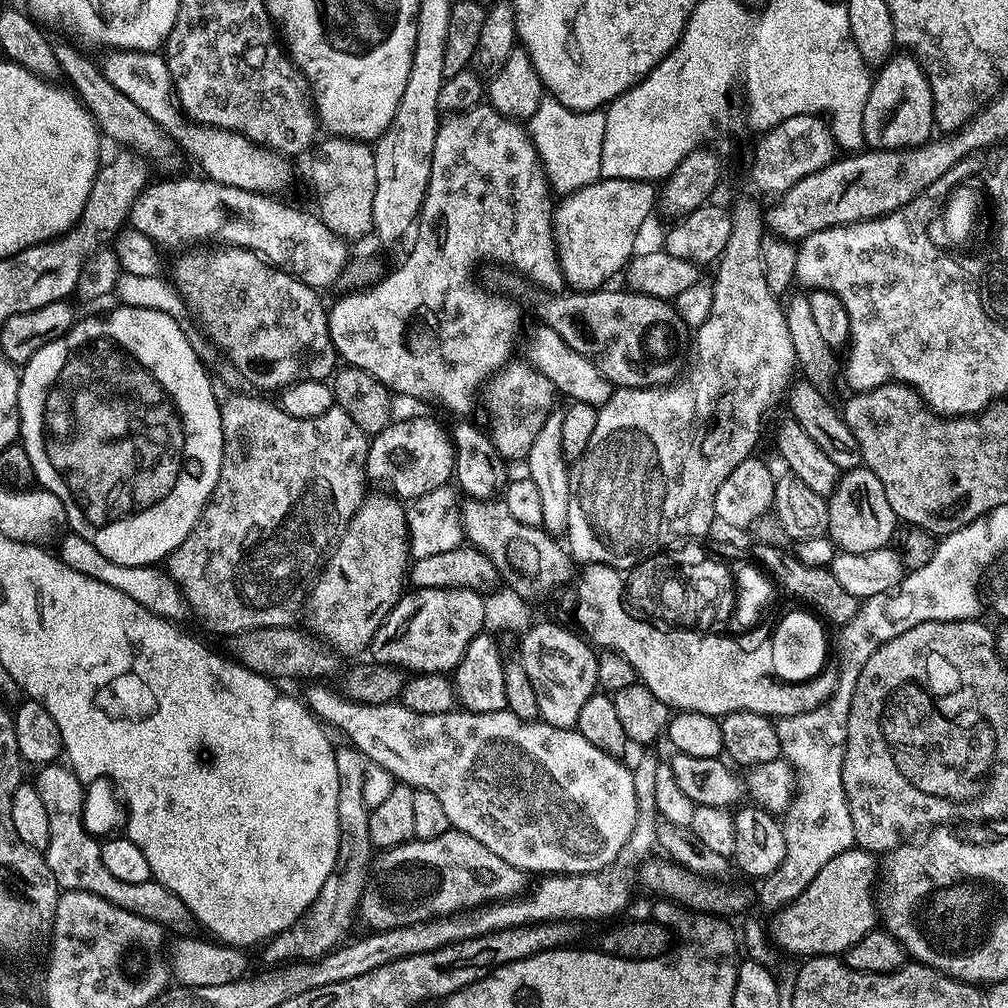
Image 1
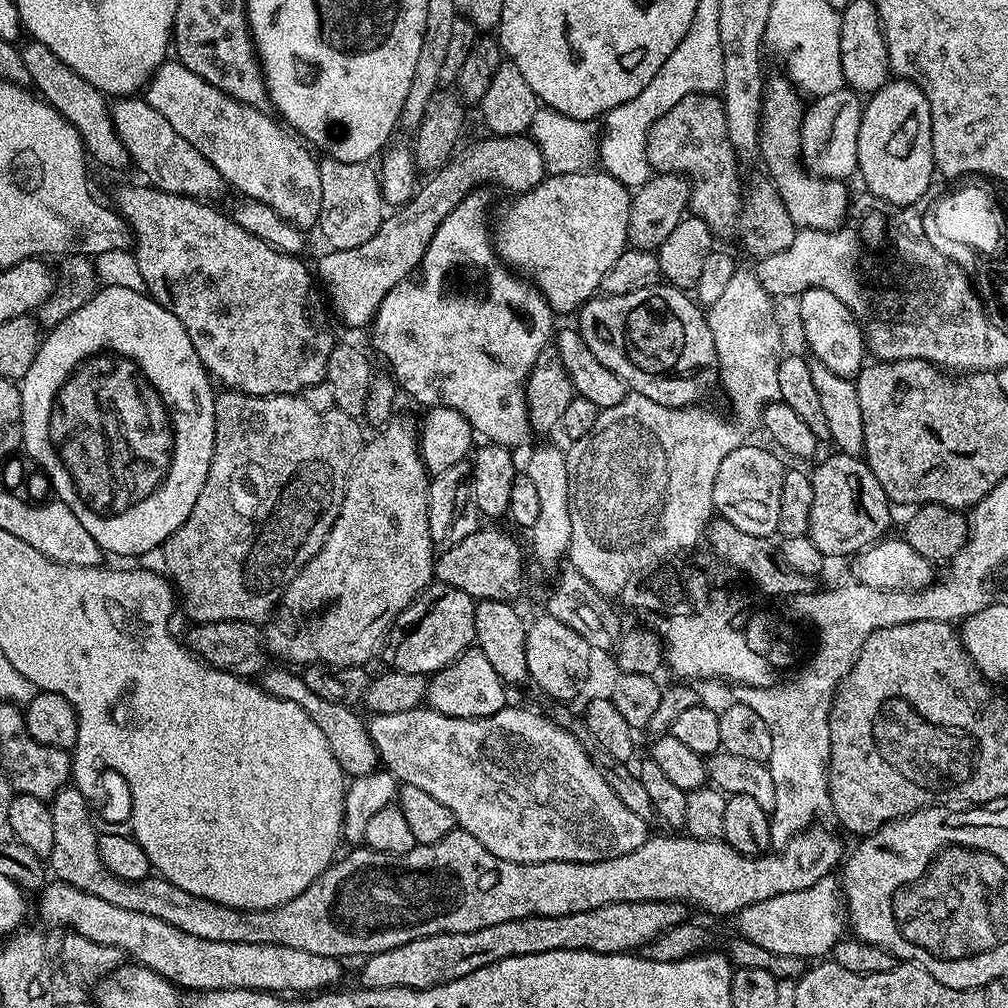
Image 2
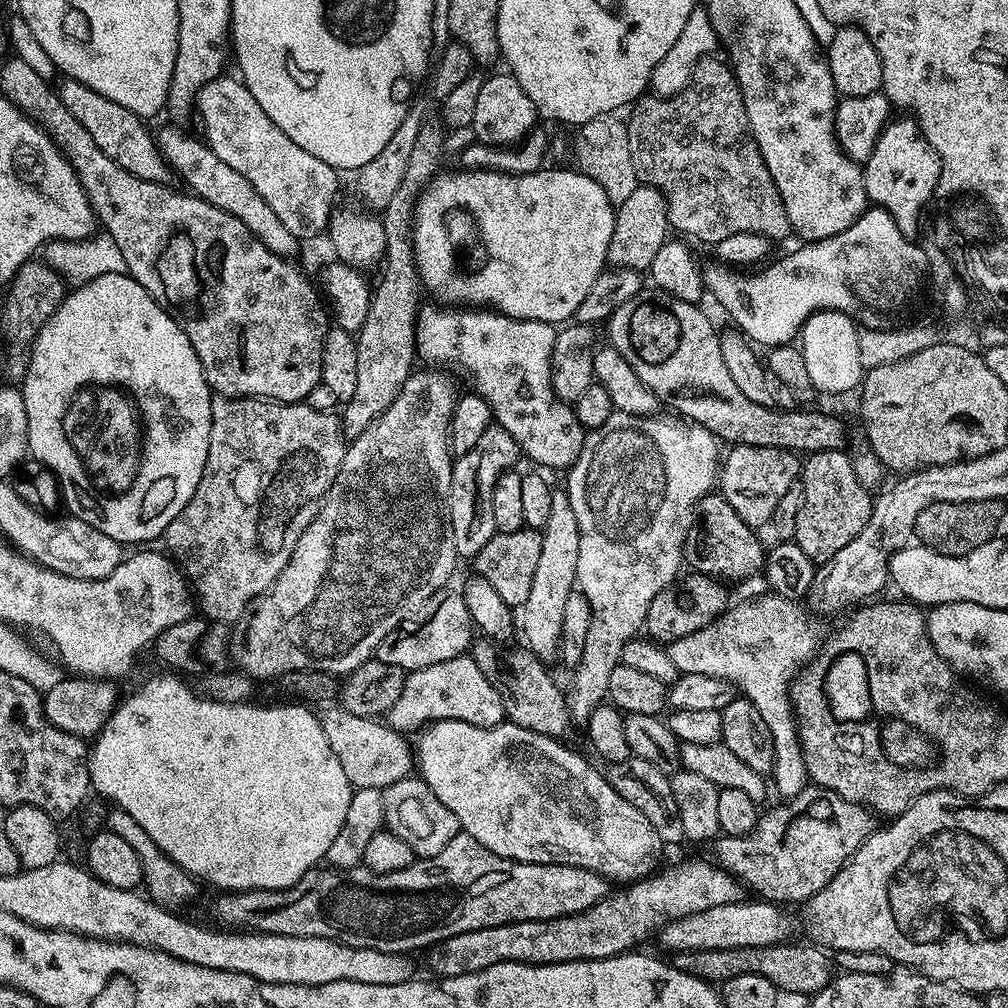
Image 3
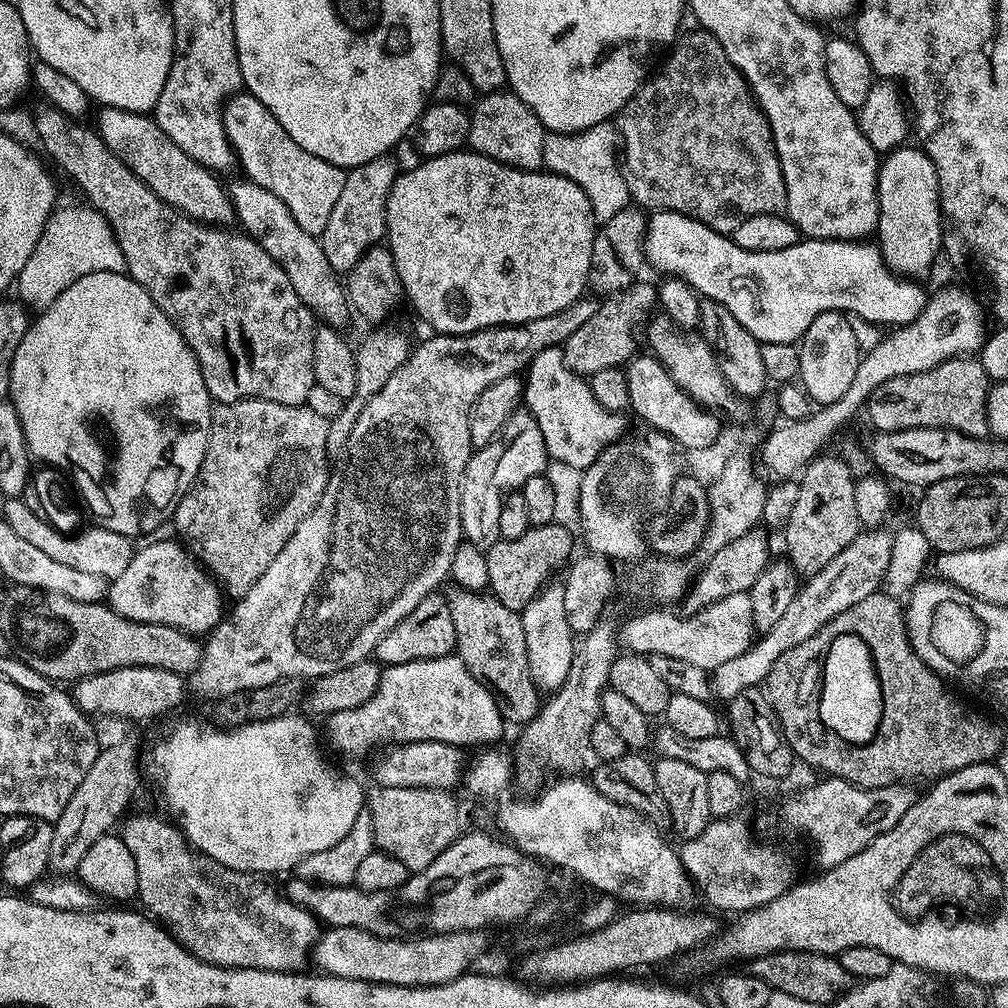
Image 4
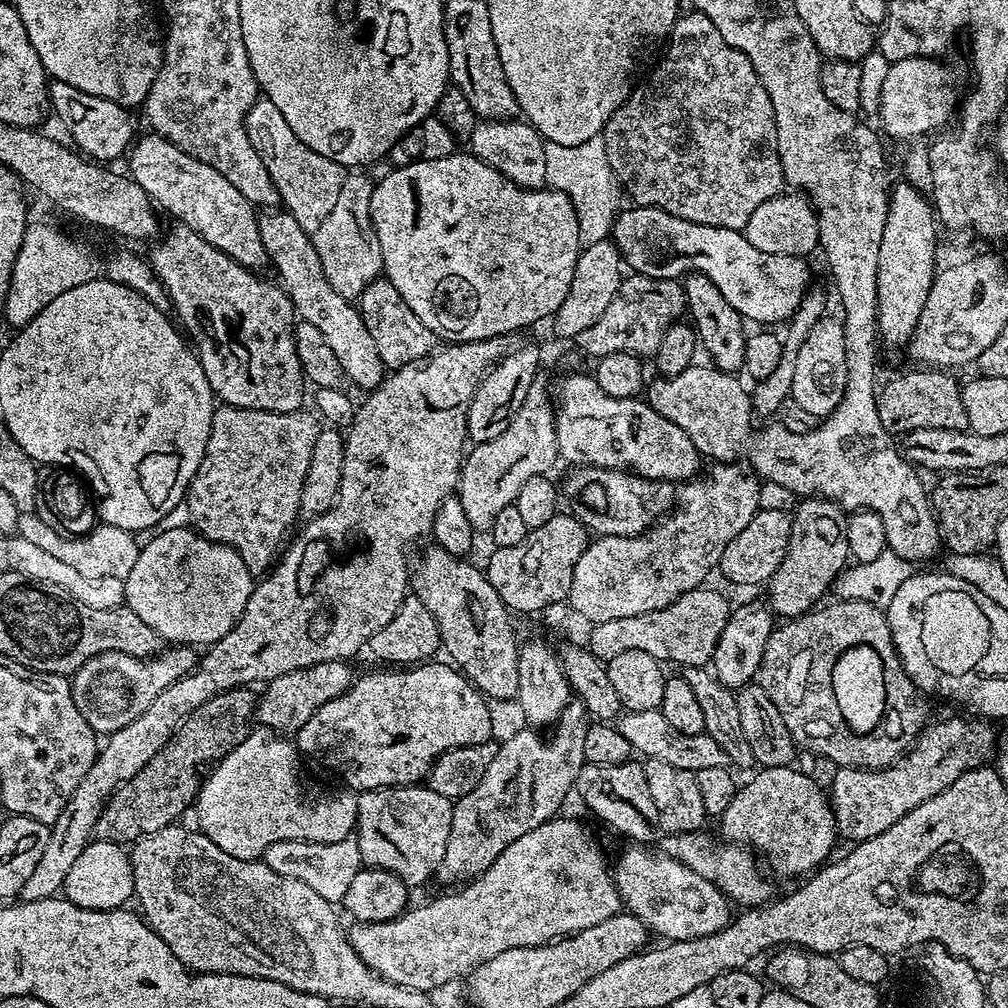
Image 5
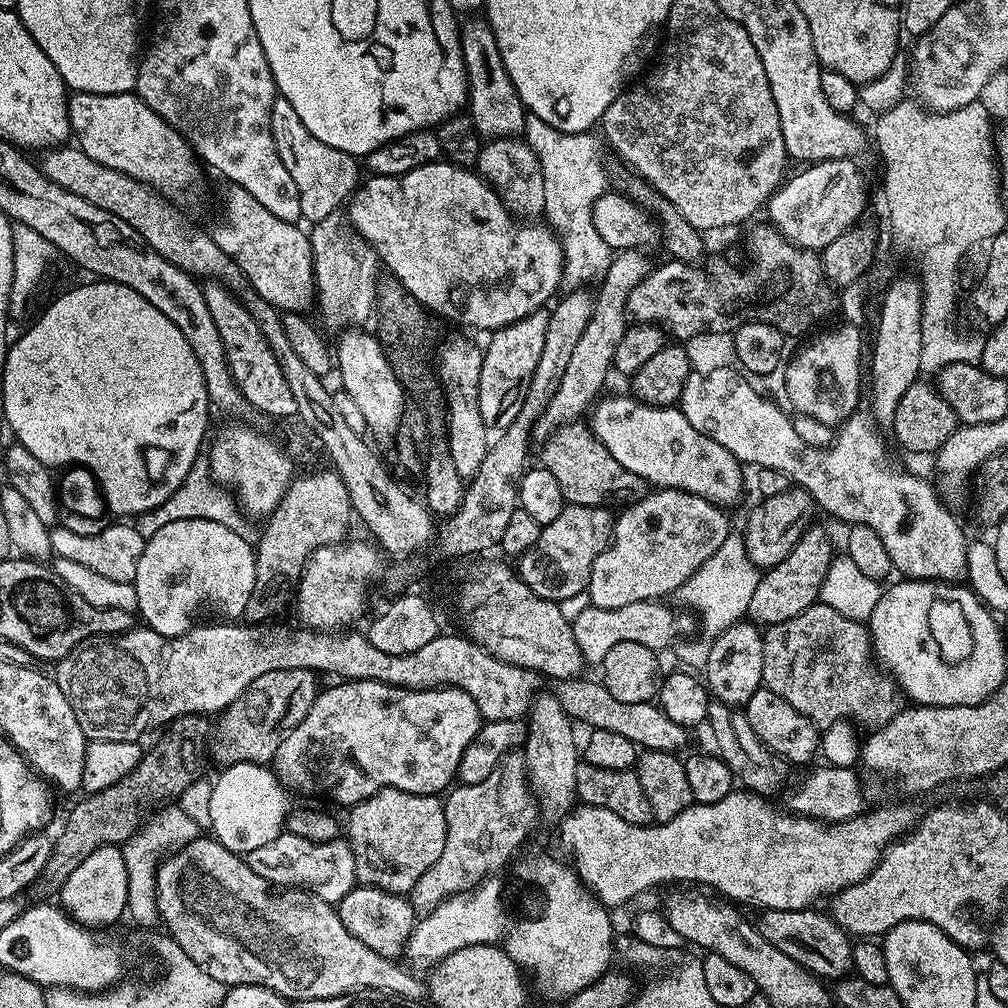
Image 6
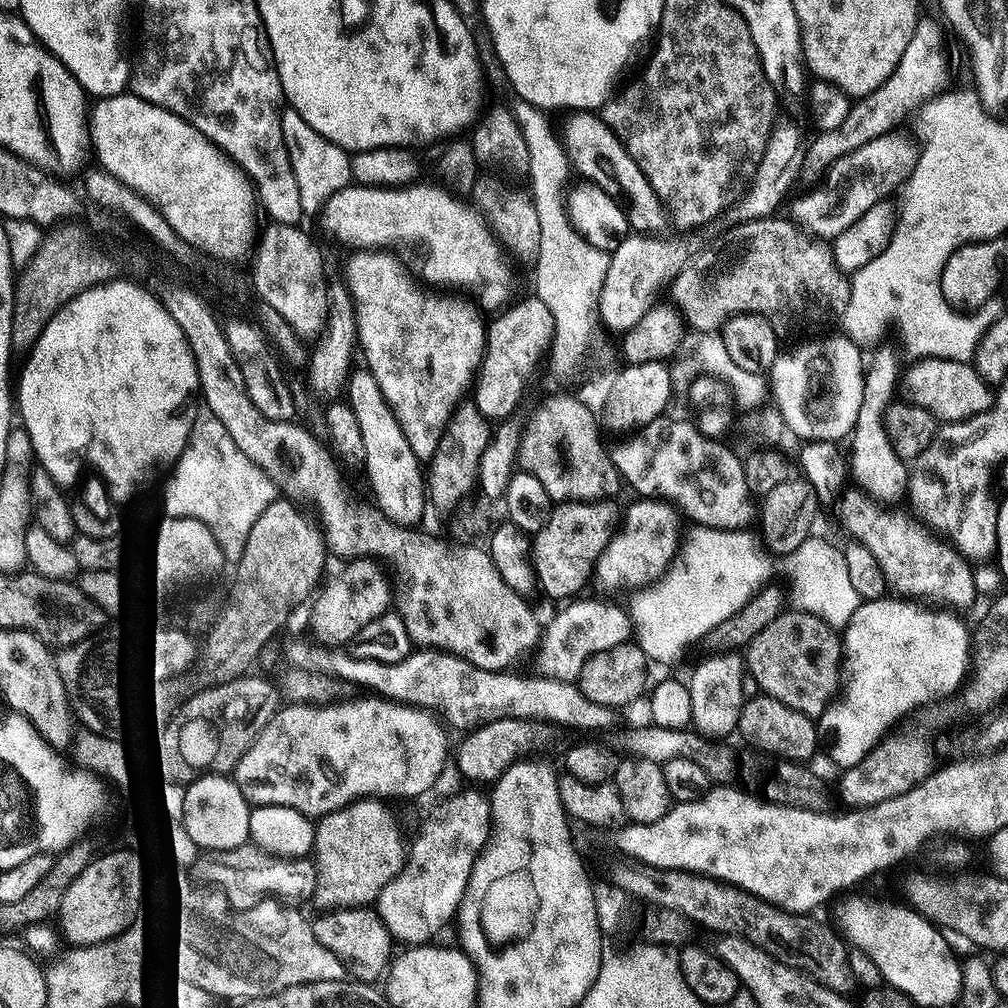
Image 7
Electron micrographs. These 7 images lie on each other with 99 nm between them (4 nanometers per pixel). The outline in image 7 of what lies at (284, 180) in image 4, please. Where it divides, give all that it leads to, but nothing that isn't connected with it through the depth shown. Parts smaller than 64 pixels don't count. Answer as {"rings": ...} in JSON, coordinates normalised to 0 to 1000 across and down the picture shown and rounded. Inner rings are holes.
{"rings":[[[283,106],[279,110],[278,120],[292,177],[296,177],[296,193],[300,195],[300,208],[303,215],[313,215],[327,195],[350,182],[346,152],[331,141],[319,137],[319,133],[315,133],[315,129],[312,129],[312,125],[308,125],[308,121],[304,121],[300,113],[296,113],[296,109]]]}

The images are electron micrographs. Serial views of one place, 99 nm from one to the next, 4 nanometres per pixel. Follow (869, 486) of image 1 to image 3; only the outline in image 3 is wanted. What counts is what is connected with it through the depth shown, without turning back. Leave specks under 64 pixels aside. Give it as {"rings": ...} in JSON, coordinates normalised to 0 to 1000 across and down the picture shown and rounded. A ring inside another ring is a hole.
{"rings":[[[837,446],[805,449],[796,460],[796,481],[799,493],[791,512],[788,539],[796,542],[796,550],[813,562],[827,554],[839,538],[851,534],[855,522],[863,518],[867,492],[851,478],[844,451]]]}

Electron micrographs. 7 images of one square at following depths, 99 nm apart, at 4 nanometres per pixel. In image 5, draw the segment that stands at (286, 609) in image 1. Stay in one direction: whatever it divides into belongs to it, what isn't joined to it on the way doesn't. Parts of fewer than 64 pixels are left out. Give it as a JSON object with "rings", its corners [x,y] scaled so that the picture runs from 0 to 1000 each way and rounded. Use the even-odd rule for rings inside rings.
{"rings":[[[231,401],[215,404],[200,458],[187,479],[189,523],[206,536],[231,544],[251,569],[261,568],[271,559],[278,535],[298,508],[308,450],[318,427],[314,414],[307,409],[265,409]]]}

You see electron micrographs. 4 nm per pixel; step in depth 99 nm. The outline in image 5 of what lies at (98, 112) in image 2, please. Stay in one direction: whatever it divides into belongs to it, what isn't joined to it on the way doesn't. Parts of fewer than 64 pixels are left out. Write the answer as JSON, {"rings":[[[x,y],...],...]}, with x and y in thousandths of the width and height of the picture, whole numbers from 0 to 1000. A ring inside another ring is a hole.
{"rings":[[[140,134],[126,152],[126,174],[138,185],[141,185],[160,211],[168,210],[172,214],[170,216],[172,219],[188,224],[188,228],[192,228],[192,232],[196,232],[204,240],[208,240],[208,244],[220,248],[220,252],[232,256],[232,260],[251,268],[261,267],[261,262],[265,263],[267,257],[258,235],[256,210],[250,201],[237,190],[236,185],[231,185],[225,177],[220,177],[220,173],[216,173],[216,169],[212,169],[212,165],[204,165],[204,161],[185,153],[163,135],[146,134]]]}

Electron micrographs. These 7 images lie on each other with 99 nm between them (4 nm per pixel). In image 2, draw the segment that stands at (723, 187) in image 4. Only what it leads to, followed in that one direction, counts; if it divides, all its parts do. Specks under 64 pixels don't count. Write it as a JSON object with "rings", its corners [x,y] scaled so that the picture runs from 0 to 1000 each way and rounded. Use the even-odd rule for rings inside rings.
{"rings":[[[691,93],[677,97],[677,101],[670,103],[657,117],[653,117],[653,121],[649,121],[649,125],[643,131],[641,153],[648,172],[667,171],[683,180],[683,186],[687,188],[686,213],[696,216],[696,220],[700,220],[700,224],[704,224],[704,228],[711,235],[731,234],[738,241],[739,248],[750,254],[749,256],[776,252],[776,248],[780,248],[780,244],[788,240],[792,229],[790,221],[784,216],[784,212],[780,212],[776,196],[770,192],[770,188],[761,178],[744,184],[742,191],[738,194],[738,187],[734,184],[735,164],[722,136],[718,100],[713,94]]]}

